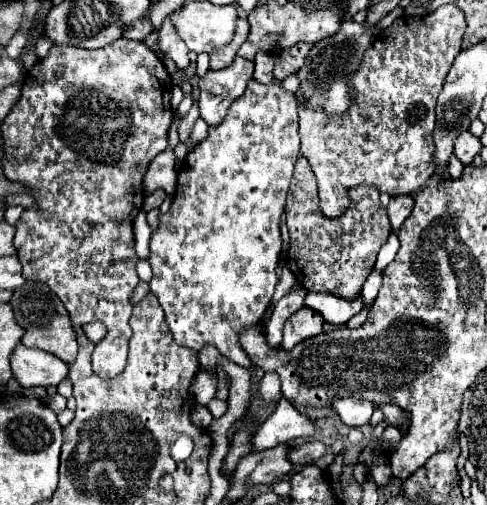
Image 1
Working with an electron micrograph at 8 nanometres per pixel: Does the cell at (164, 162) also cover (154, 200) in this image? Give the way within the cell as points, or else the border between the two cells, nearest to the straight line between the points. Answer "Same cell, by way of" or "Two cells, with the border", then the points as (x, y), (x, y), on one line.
Two cells, with the border (145, 196), (149, 196), (150, 194), (152, 194), (152, 192), (154, 192), (154, 190), (164, 189), (166, 191), (167, 197)

